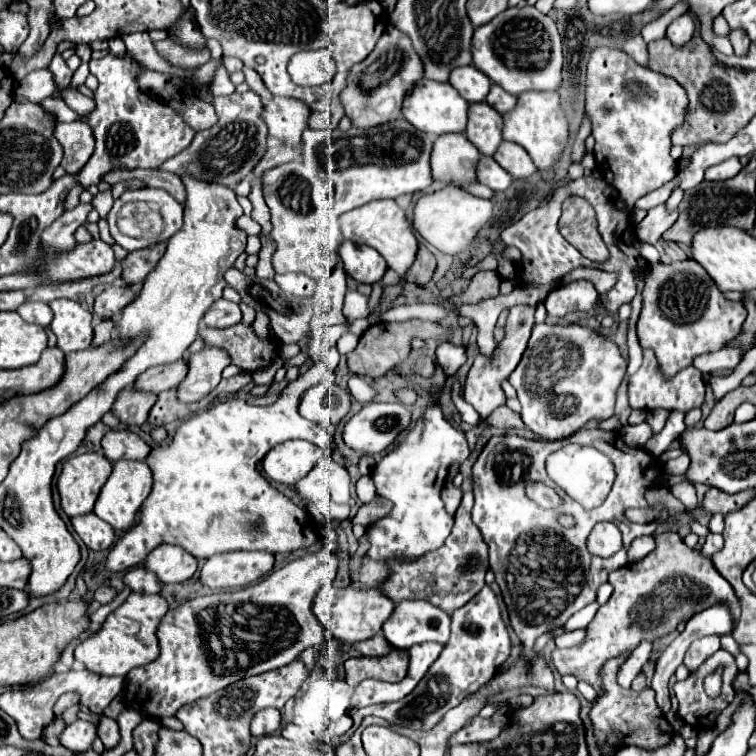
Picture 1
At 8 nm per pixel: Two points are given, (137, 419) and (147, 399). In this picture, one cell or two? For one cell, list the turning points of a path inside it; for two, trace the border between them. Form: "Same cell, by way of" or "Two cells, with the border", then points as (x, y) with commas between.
Same cell, by way of (140, 409)

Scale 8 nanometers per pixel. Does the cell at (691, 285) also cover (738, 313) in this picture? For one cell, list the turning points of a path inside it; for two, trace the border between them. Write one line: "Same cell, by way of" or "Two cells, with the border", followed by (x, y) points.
Same cell, by way of (714, 292), (737, 313)

